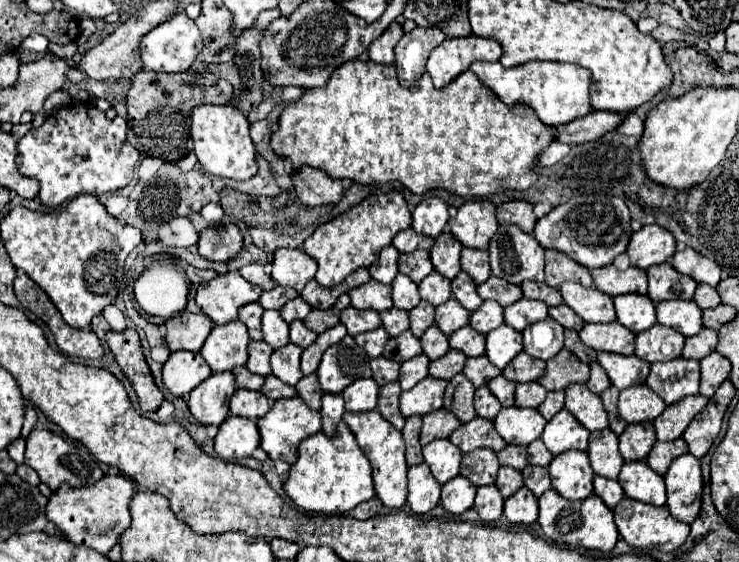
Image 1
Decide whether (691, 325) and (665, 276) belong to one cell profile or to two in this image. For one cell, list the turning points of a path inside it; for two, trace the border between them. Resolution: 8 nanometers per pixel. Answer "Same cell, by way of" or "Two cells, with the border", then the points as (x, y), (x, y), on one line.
Two cells, with the border (655, 304), (661, 303), (662, 301), (676, 299), (683, 299), (684, 301), (693, 300)

